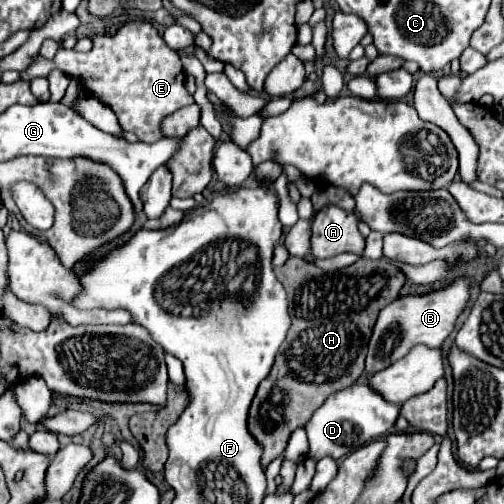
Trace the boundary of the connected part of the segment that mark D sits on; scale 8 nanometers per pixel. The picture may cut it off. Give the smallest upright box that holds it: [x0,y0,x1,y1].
[304,383,400,461]

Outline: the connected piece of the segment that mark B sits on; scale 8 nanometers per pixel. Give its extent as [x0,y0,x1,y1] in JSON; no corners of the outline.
[366,275,470,373]

